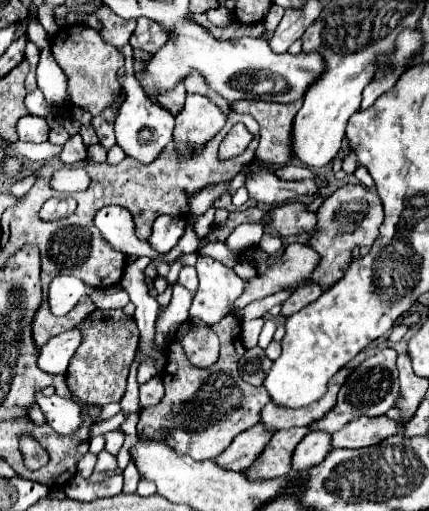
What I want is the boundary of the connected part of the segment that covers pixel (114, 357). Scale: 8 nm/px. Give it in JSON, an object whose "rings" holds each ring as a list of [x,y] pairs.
{"rings":[[[95,309],[89,315],[89,337],[83,339],[73,359],[69,361],[69,369],[65,373],[69,391],[87,405],[119,403],[127,389],[129,367],[133,363],[137,343],[137,325],[129,315],[123,313],[123,309]]]}

